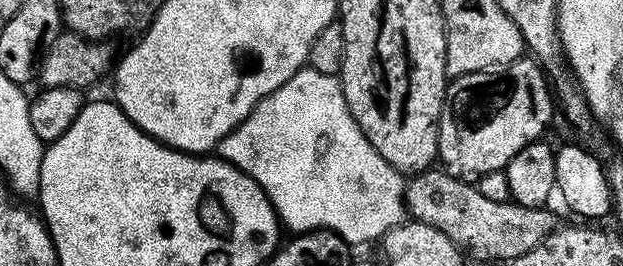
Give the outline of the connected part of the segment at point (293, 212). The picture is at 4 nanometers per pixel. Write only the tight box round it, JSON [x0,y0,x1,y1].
[217,66,409,246]

